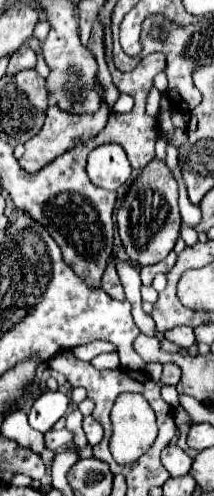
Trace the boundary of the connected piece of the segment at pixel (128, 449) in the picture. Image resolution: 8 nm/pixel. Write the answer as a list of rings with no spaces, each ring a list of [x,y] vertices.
[[[120,395],[112,409],[110,453],[120,465],[132,465],[156,439],[156,419],[142,395]]]

